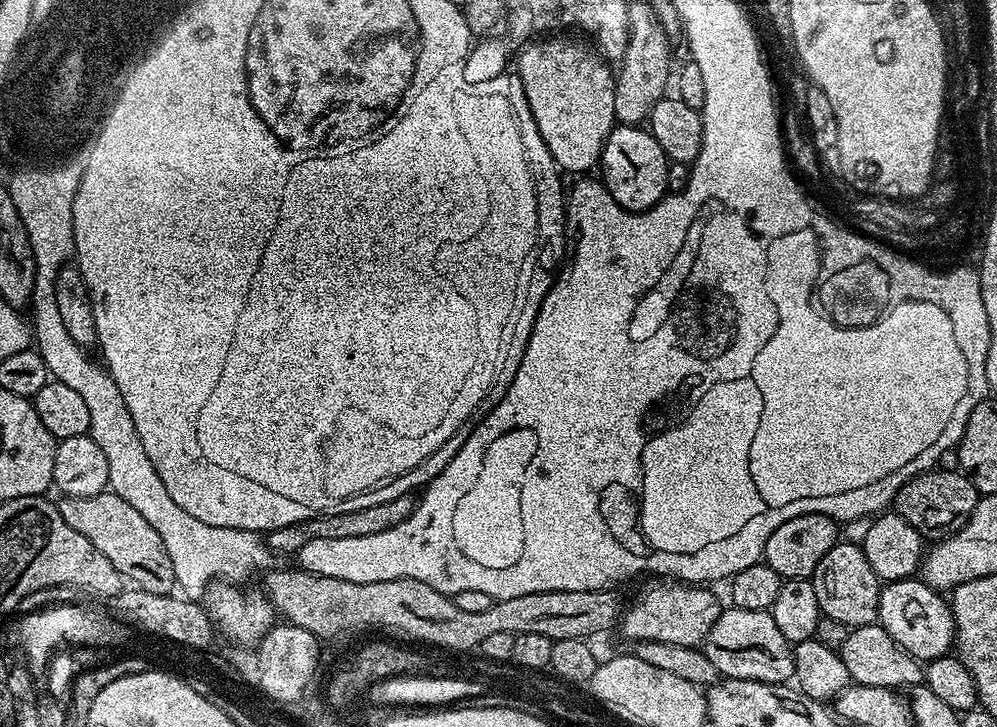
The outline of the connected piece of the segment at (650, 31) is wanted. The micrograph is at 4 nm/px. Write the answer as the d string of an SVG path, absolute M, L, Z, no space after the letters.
M629 3L628 45L626 54L618 61L614 86L614 114L620 124L643 125L650 110L659 100L664 99L669 91L674 66L672 68L672 48L668 45L668 40L669 33L665 32L651 3Z

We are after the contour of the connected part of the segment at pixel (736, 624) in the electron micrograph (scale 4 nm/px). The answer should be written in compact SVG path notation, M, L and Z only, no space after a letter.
M731 606L720 613L718 622L704 639L702 651L714 662L717 673L730 680L757 680L767 684L782 684L793 679L793 645L778 630L771 611L742 610Z

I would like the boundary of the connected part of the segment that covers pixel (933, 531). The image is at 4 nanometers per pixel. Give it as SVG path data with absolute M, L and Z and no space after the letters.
M933 470L907 480L898 490L894 501L894 511L906 518L925 538L943 538L959 530L972 517L976 508L978 493L963 472Z

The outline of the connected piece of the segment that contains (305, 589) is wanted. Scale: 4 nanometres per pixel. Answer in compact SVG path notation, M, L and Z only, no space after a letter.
M282 566L276 572L265 572L263 573L262 580L264 580L264 585L262 585L262 591L265 596L268 597L269 604L272 605L273 609L277 613L280 612L285 616L284 620L287 621L289 625L301 628L302 630L308 630L310 634L316 636L317 638L322 638L323 636L329 636L333 633L349 632L351 629L363 630L364 627L381 627L389 628L390 630L396 632L404 632L405 636L415 636L425 640L436 641L440 644L451 645L453 648L467 648L468 645L475 644L476 641L490 638L490 634L510 634L511 636L517 636L518 634L546 634L546 638L550 638L553 642L558 640L565 640L566 638L578 638L579 640L588 640L596 636L599 632L608 632L611 628L615 629L617 627L618 621L622 616L622 603L615 596L615 591L605 590L599 592L598 590L550 590L549 592L543 592L542 594L521 594L518 598L506 598L505 600L497 600L490 606L490 610L478 610L475 614L469 614L466 610L458 610L455 599L451 596L445 596L443 592L434 590L434 586L426 586L426 582L418 582L414 579L408 578L394 578L393 580L373 580L364 588L364 585L358 583L355 580L343 580L342 578L326 578L325 576L315 576L313 572L305 572L303 568L299 566L293 566L293 568L288 568L288 566Z

